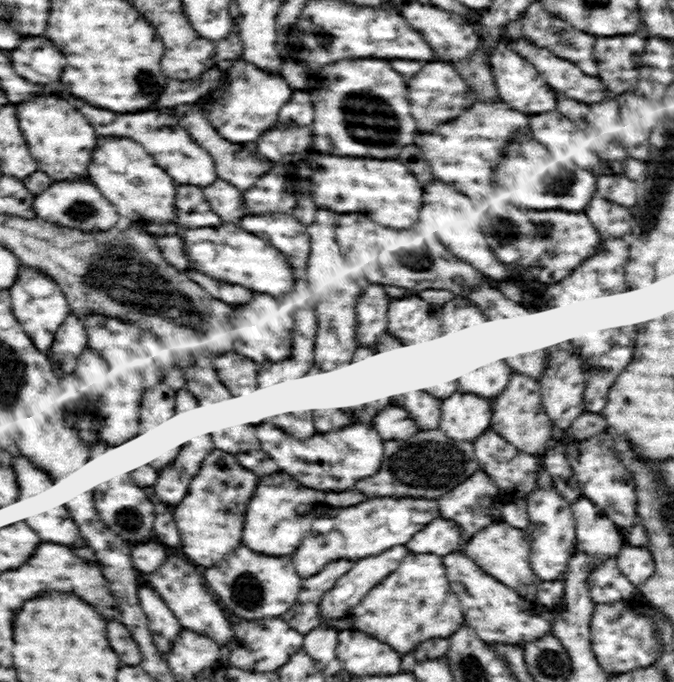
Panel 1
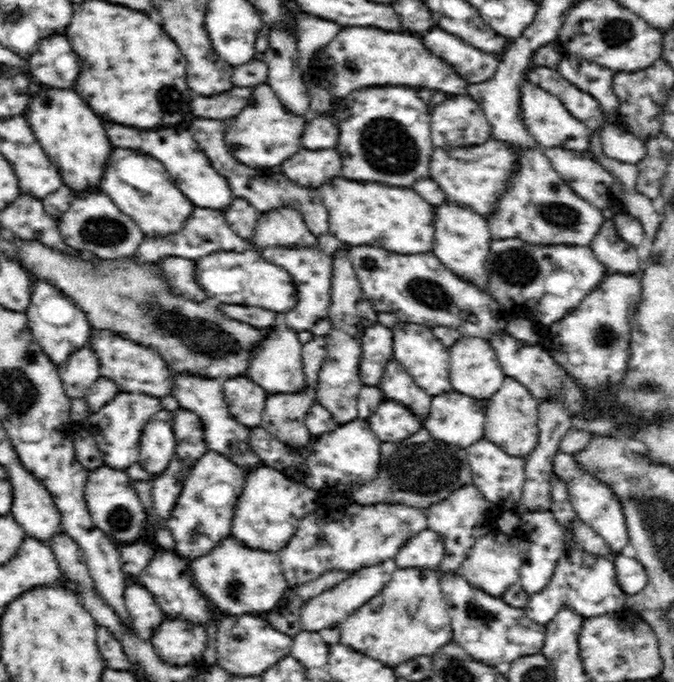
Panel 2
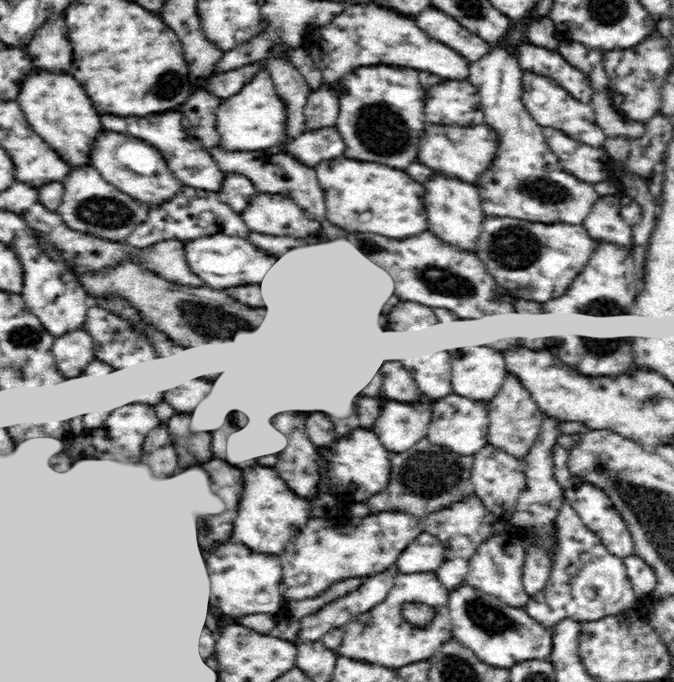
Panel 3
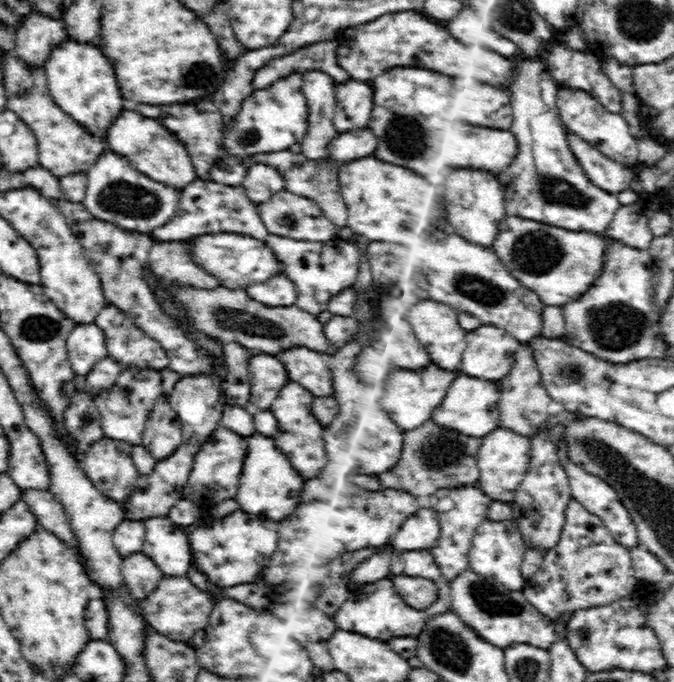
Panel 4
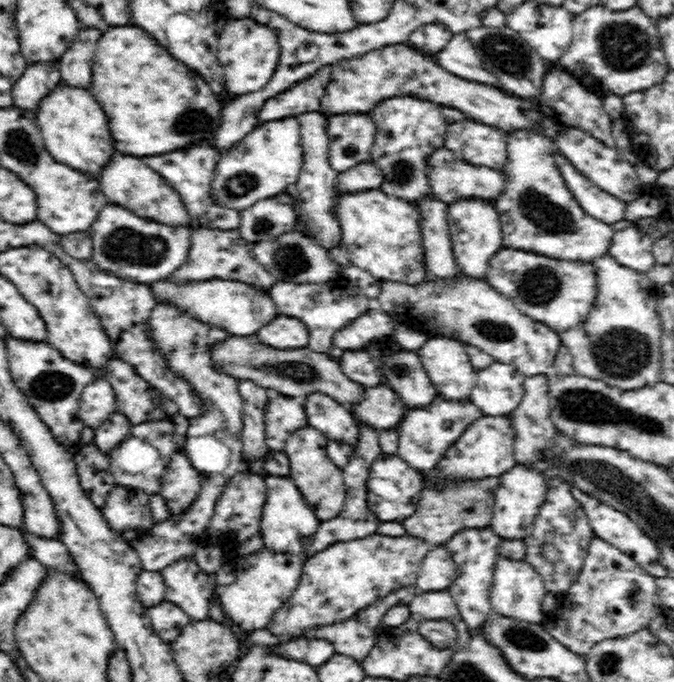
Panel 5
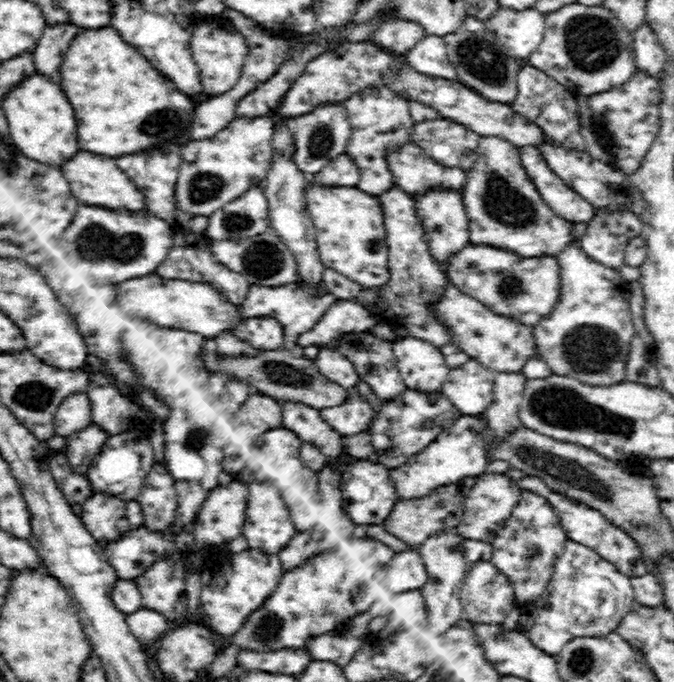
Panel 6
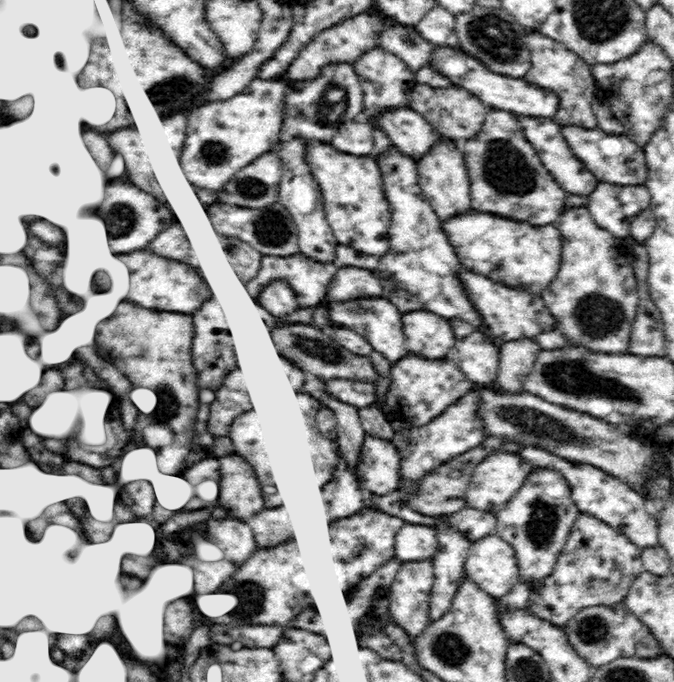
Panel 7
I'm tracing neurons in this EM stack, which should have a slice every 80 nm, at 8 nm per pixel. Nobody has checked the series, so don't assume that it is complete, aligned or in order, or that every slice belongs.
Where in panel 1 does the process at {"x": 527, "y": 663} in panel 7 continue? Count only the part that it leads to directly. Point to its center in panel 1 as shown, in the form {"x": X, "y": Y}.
{"x": 548, "y": 662}

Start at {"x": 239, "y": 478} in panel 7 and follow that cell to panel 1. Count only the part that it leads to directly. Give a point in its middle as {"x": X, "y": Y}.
{"x": 281, "y": 516}

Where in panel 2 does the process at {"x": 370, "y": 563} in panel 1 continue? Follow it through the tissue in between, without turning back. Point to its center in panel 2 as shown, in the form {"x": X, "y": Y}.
{"x": 333, "y": 606}

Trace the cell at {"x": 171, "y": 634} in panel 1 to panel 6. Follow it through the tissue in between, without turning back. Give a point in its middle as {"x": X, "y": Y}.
{"x": 147, "y": 625}

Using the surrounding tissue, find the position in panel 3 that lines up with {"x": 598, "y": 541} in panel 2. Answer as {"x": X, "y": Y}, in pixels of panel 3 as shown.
{"x": 602, "y": 542}

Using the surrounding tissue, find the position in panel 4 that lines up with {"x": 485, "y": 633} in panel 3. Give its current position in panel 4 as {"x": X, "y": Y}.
{"x": 483, "y": 613}

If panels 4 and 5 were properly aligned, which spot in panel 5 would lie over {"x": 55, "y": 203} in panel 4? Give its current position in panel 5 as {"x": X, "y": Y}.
{"x": 60, "y": 258}

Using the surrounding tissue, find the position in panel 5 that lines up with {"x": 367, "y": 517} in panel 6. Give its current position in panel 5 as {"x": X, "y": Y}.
{"x": 393, "y": 517}

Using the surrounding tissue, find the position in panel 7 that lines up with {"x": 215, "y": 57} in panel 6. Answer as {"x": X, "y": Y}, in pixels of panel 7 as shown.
{"x": 233, "y": 23}

